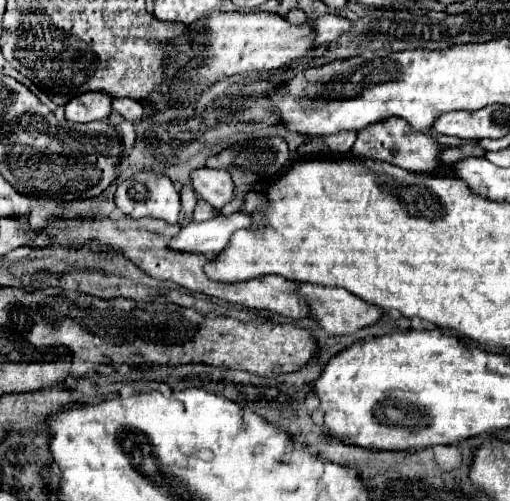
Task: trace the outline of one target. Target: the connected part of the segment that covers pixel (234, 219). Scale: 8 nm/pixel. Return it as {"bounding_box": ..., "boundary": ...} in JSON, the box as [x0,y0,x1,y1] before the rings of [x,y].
{"bounding_box":[170,211,254,255],"boundary":[[[236,211],[232,215],[220,215],[214,219],[208,219],[204,223],[190,221],[182,227],[182,231],[172,239],[170,247],[190,253],[208,253],[216,255],[220,253],[232,239],[232,235],[238,229],[252,229],[254,219],[252,213]]]}

